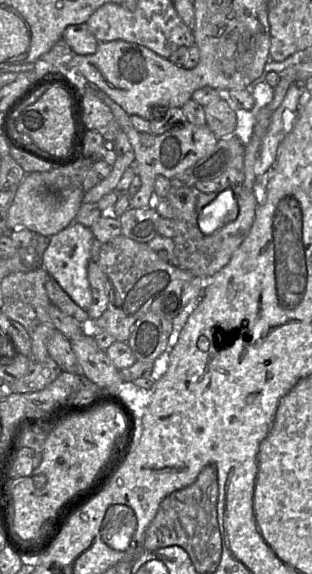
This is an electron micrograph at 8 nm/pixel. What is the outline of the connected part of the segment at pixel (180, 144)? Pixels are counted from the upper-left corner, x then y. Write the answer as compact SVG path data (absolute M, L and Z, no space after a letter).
M103 93L103 100L112 111L120 129L126 133L134 150L136 174L141 180L141 187L132 199L131 208L138 209L152 206L156 201L154 197L154 183L157 176L162 175L171 179L183 173L208 155L218 142L218 138L206 124L198 126L186 122L161 135L139 132L134 128L130 115L106 93Z

